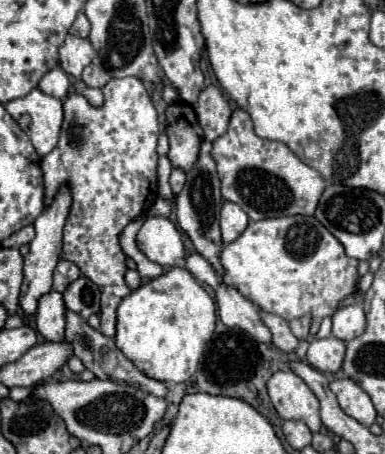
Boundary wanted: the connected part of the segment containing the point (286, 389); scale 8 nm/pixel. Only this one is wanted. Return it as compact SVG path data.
M275 372L267 380L267 392L271 404L283 420L299 420L309 426L311 432L321 428L319 400L309 386L293 372Z

